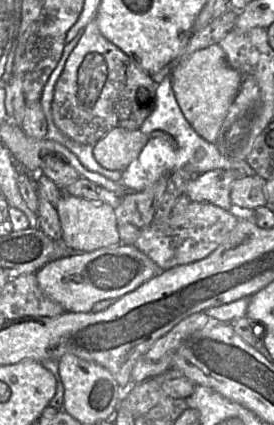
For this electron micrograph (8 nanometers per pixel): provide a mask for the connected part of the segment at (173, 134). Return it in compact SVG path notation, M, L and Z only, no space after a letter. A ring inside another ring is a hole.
M166 76L158 85L155 97L155 107L145 119L140 131L147 136L147 142L138 158L122 172L121 184L129 192L139 192L151 187L163 175L184 168L201 175L214 169L238 170L242 176L254 176L255 171L246 160L229 160L224 157L216 145L199 136L184 117L172 88L170 76ZM196 150L205 150L205 156L198 161Z

